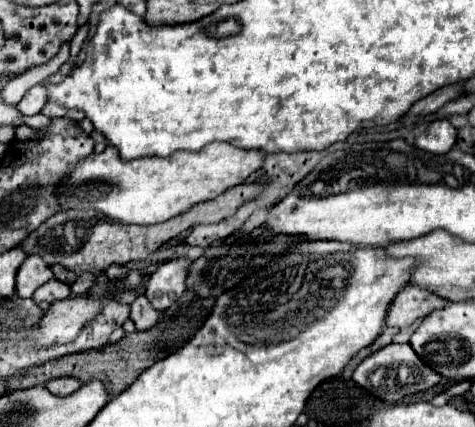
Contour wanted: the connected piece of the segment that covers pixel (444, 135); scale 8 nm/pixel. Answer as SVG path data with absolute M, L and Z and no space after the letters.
M434 120L428 126L428 134L420 134L416 138L416 146L424 148L426 152L446 154L456 142L456 128L448 120Z

